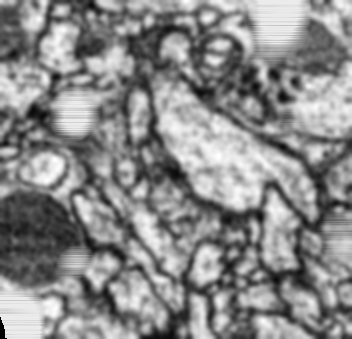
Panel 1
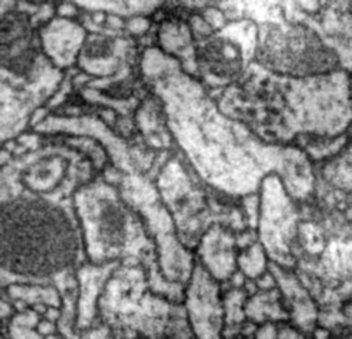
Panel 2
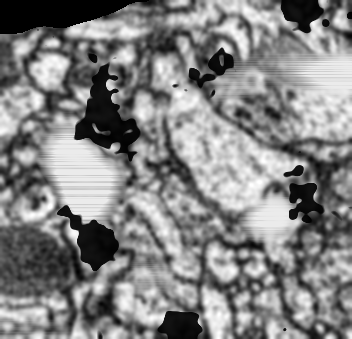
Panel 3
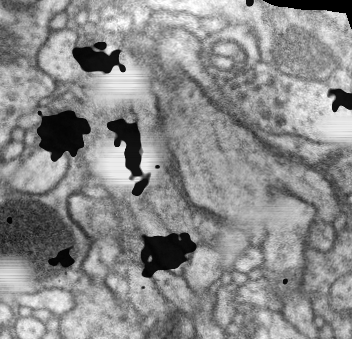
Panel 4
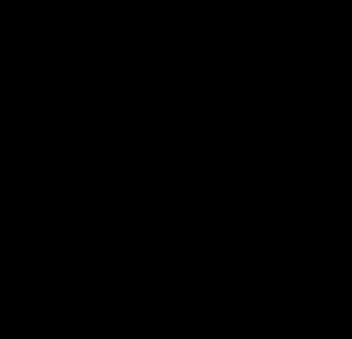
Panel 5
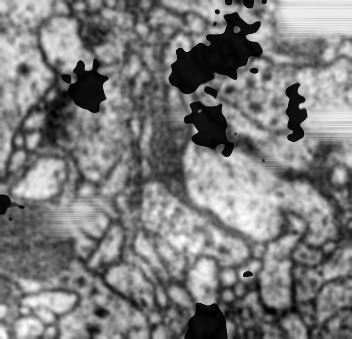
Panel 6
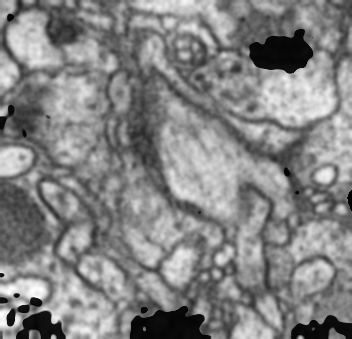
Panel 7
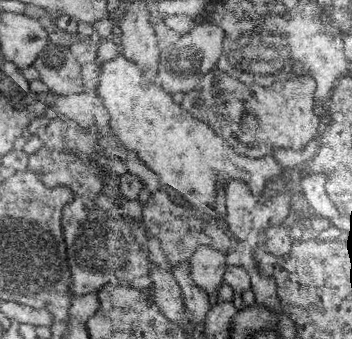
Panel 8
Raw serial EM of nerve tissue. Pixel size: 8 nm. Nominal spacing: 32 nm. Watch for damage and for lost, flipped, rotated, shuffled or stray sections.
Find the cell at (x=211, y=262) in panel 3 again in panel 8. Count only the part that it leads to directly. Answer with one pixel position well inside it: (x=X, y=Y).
(x=208, y=267)

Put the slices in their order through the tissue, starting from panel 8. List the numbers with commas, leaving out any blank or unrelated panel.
8, 2, 3, 1, 4, 7, 6

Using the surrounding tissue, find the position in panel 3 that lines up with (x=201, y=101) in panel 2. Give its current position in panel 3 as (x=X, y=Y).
(x=203, y=107)

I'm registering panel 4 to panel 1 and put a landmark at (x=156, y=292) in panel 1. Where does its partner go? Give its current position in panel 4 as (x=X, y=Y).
(x=157, y=287)

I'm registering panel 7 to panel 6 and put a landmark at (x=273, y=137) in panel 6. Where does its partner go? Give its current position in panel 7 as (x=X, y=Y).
(x=246, y=125)

